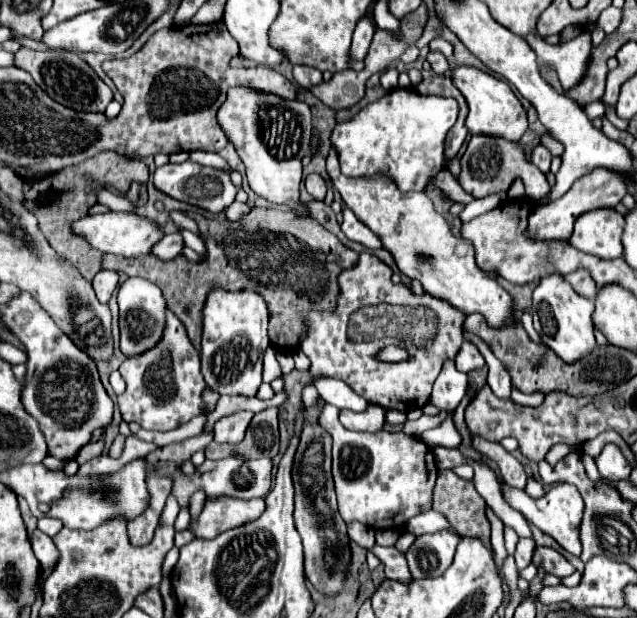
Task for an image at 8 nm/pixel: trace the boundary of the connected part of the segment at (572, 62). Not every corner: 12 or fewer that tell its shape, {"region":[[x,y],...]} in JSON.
{"region":[[589,33],[563,45],[535,35],[527,41],[557,71],[565,91],[587,67]]}

